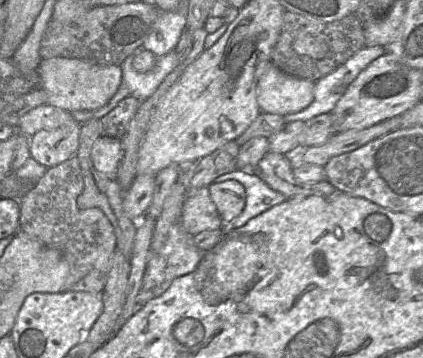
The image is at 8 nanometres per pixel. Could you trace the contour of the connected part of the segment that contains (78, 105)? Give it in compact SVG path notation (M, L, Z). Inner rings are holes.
M56 57L41 60L38 78L39 86L47 94L47 104L71 112L94 110L107 104L122 82L122 72L116 65L98 66L80 59Z

